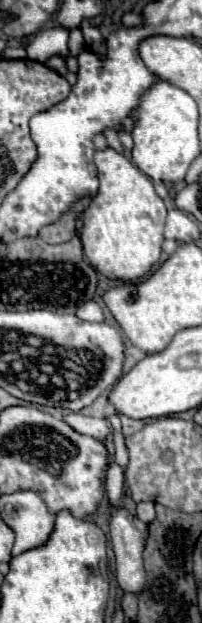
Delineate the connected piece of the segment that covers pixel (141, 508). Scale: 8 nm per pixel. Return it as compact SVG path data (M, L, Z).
M150 501L138 503L138 505L136 505L136 515L138 515L140 521L150 523L150 521L154 519L154 503L150 503Z

